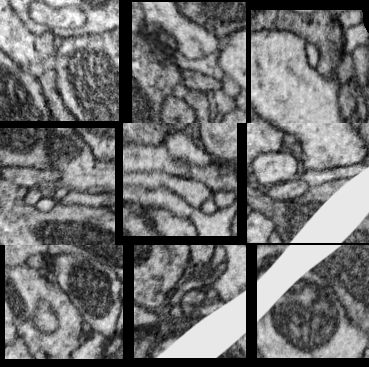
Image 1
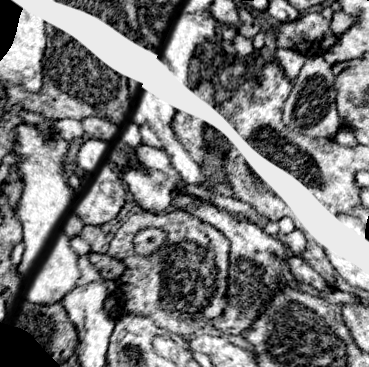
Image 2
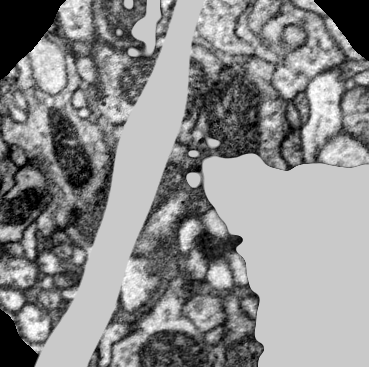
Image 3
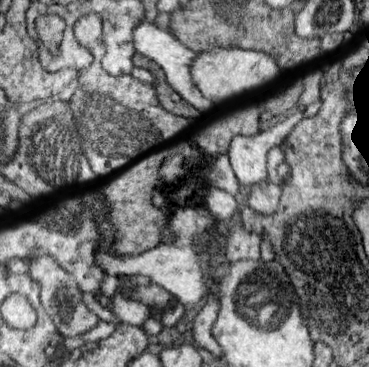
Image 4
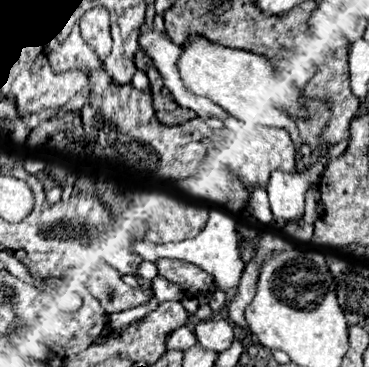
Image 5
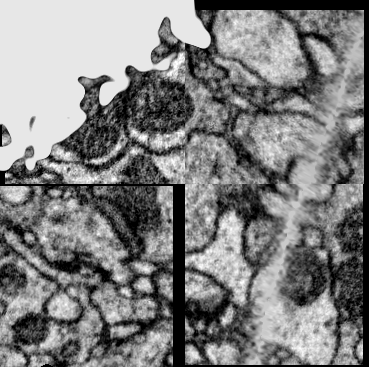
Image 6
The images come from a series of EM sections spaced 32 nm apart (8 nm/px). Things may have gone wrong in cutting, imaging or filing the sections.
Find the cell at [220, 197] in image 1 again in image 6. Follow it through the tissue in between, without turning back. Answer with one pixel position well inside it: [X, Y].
[274, 203]

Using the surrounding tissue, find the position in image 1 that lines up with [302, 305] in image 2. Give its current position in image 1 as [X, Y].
[17, 149]

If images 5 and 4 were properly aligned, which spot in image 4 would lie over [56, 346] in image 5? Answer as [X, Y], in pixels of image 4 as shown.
[12, 362]

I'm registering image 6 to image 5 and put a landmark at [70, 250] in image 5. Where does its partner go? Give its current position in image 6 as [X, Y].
[76, 238]

